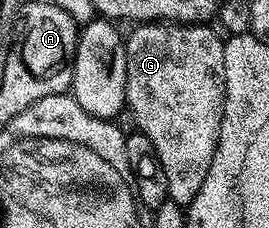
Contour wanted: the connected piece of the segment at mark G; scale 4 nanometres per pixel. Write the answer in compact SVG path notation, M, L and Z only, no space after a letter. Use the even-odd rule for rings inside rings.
M142 21L126 40L126 107L134 114L134 123L139 132L152 141L152 149L156 149L156 157L160 161L160 169L164 169L167 179L169 198L174 203L188 207L200 187L204 177L208 177L208 165L212 165L212 153L216 153L216 145L220 137L220 121L224 117L224 101L226 100L226 82L224 81L224 39L206 23L181 23L175 21Z

